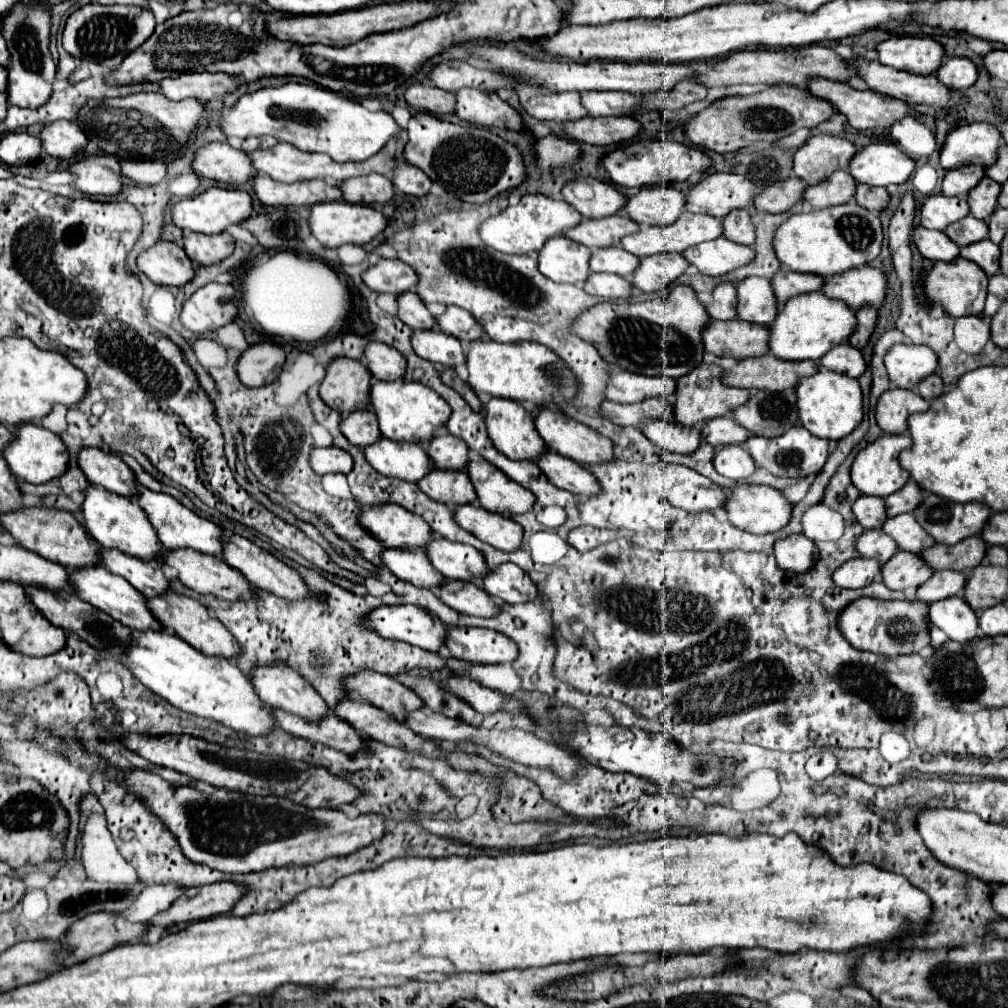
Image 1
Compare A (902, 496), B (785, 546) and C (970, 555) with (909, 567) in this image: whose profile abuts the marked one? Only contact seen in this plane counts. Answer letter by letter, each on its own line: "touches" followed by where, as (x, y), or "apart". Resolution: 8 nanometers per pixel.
A: apart
B: apart
C: touches (925, 563)

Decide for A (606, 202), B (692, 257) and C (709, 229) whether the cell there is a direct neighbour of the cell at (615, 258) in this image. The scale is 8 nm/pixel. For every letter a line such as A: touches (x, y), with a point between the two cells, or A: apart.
A: apart
B: apart
C: touches (629, 252)

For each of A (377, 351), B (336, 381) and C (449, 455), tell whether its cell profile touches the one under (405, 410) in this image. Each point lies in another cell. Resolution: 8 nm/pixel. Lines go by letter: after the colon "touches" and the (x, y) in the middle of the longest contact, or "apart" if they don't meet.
A: touches (386, 380)
B: touches (369, 393)
C: touches (431, 437)

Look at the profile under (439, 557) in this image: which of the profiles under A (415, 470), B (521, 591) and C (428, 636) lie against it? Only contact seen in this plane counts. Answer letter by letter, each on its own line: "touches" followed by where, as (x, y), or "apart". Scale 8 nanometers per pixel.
A: apart
B: touches (482, 575)
C: apart

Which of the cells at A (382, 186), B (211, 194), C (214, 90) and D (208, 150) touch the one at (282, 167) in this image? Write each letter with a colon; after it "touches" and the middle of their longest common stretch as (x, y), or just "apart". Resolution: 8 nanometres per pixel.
A: touches (364, 174)
B: apart
C: apart
D: touches (251, 163)

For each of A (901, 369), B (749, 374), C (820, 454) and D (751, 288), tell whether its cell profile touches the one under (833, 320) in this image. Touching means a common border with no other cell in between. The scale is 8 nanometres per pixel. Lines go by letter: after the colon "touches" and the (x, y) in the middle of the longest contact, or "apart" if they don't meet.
A: apart
B: touches (791, 360)
C: apart
D: touches (774, 317)

